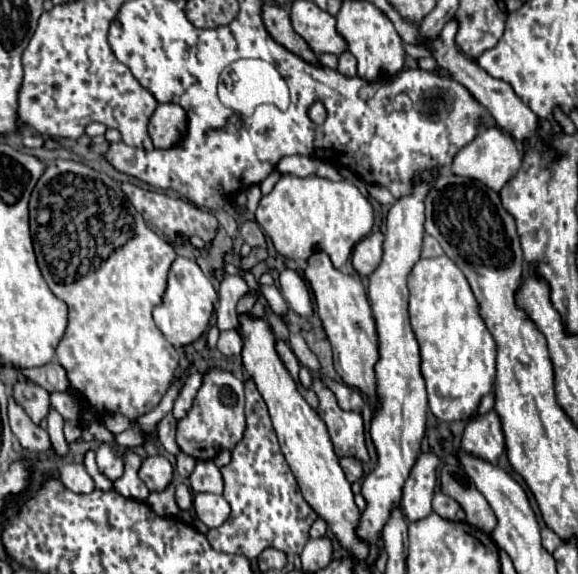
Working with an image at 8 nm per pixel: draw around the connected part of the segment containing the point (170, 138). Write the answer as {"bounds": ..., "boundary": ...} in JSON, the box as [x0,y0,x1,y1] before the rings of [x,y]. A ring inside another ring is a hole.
{"bounds":[149,103,187,149],"boundary":[[[159,103],[151,121],[149,135],[159,149],[171,149],[187,135],[187,113],[181,105]]]}

